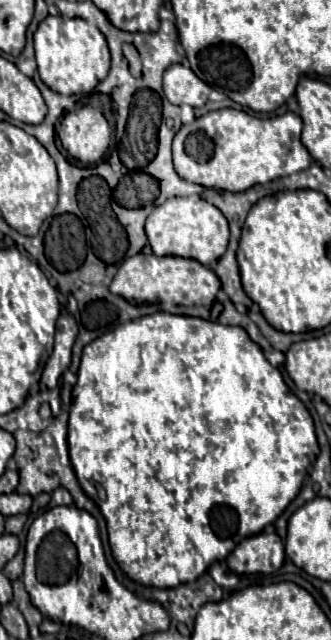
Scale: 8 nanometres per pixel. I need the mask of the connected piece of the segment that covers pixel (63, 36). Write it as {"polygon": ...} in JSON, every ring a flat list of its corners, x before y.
{"polygon":[[47,16,35,36,35,58,39,78,57,94,91,94,93,88,109,74,109,48,103,34,81,18,63,20]]}

